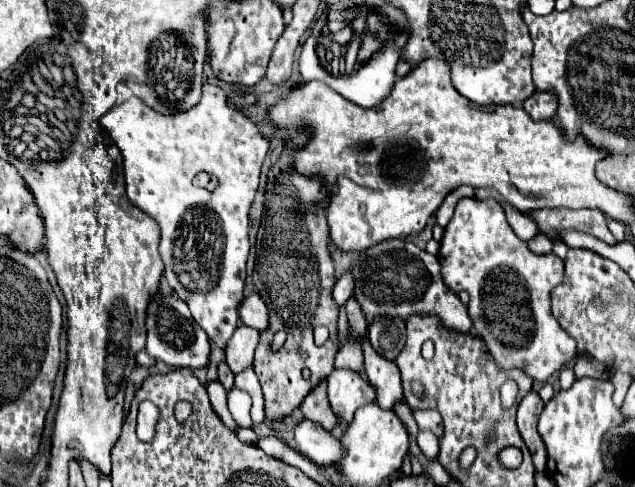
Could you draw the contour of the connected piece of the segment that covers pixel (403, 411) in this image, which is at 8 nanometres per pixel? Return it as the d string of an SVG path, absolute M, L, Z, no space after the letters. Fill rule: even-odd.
M399 403L399 407L395 407L395 413L401 417L401 421L403 421L403 423L407 425L407 429L409 429L409 433L413 435L413 437L411 437L411 447L417 447L417 445L415 445L415 437L417 437L419 427L417 427L417 423L415 423L415 419L413 419L411 407L407 407L405 403Z

